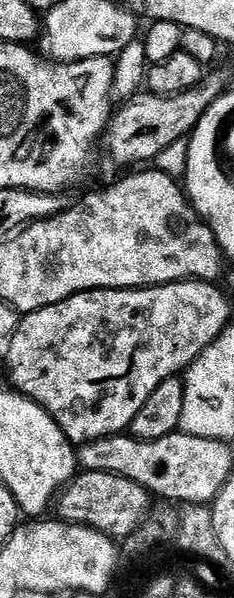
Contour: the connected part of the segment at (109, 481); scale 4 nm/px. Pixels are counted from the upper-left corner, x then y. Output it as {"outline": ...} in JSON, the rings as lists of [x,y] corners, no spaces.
{"outline":[[[79,472],[56,498],[57,516],[72,525],[86,525],[107,535],[127,535],[147,520],[152,494],[140,483],[114,473]]]}

